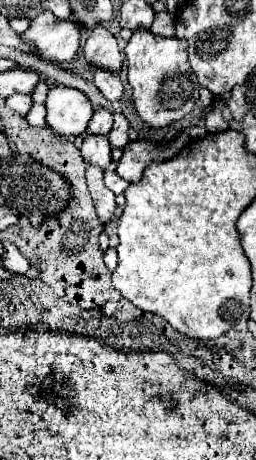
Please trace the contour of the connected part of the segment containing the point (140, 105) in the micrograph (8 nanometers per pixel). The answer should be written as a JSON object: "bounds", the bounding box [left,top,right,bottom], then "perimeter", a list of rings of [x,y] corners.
{"bounds":[125,29,201,127],"perimeter":[[[139,29],[129,39],[125,53],[129,63],[129,85],[133,87],[133,103],[137,115],[149,127],[167,127],[169,123],[179,121],[193,111],[193,105],[199,99],[201,85],[197,83],[197,77],[187,63],[185,41],[177,37],[159,37],[151,31]]]}

